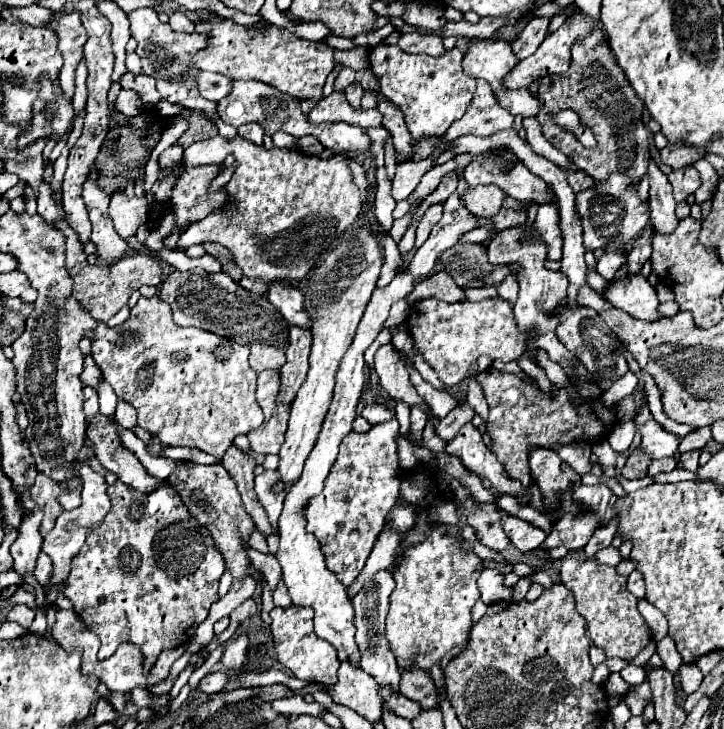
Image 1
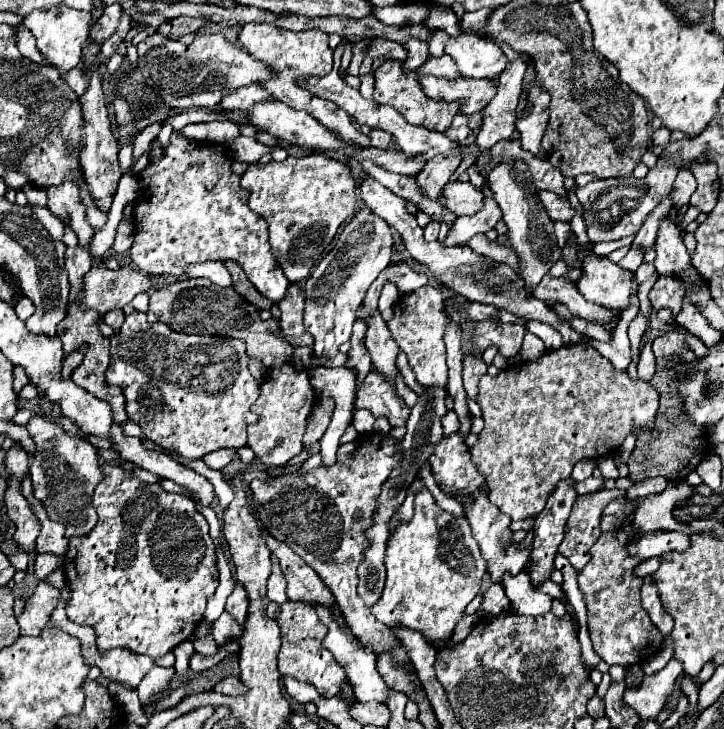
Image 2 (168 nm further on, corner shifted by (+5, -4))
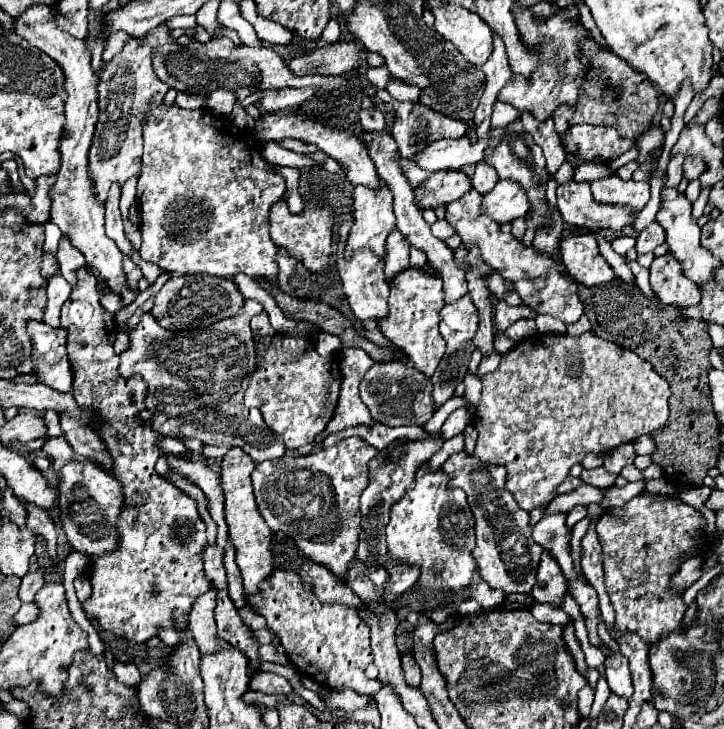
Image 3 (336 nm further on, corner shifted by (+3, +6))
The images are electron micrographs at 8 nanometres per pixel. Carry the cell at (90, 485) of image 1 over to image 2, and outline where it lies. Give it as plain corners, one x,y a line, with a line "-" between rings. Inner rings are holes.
42,580
34,590
34,594
26,600
24,612
18,616
20,634
26,636
40,634
44,624
50,620
50,614
56,608
58,600
60,600
60,592

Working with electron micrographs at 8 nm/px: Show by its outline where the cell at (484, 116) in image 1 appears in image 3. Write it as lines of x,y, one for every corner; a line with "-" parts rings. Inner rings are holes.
376,88
376,90
374,90
374,98
376,98
376,100
380,98
380,100
390,102
390,104
394,106
394,110
396,110
396,120
394,120
394,124
392,124
392,136
394,136
394,140
396,140
396,144
398,144
398,150
400,150
402,156
408,158
408,160
412,160
414,152
422,150
424,144
430,144
430,142
434,142
436,138
462,138
462,136
466,134
466,130
468,130
468,124
466,124
464,120
454,120
454,118
442,116
440,112
434,112
434,110
430,110
430,108
426,108
426,106
420,106
420,104
398,102
398,100
394,100
386,90

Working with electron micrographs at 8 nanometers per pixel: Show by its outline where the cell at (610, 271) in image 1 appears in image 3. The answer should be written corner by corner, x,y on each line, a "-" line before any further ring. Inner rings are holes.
652,222
636,238
636,252
638,252
638,256
652,252
658,244
664,244
664,232
662,232
662,226
658,222

